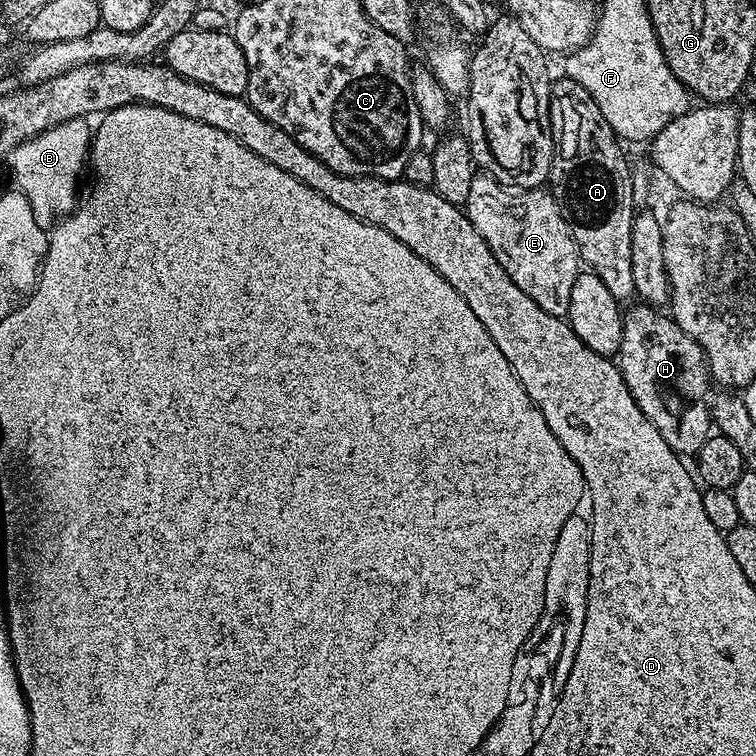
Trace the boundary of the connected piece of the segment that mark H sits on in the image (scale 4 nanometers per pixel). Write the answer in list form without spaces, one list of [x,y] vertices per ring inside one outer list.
[[[633,303],[623,313],[623,317],[624,329],[618,353],[618,367],[622,378],[634,402],[638,402],[638,410],[642,410],[642,414],[656,427],[658,434],[662,434],[662,438],[666,438],[669,446],[681,457],[691,457],[707,442],[714,428],[708,396],[710,375],[703,348],[675,323],[667,311],[653,308],[651,304]]]

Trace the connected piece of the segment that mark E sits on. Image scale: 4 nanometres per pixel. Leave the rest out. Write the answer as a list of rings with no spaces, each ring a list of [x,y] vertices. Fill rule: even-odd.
[[[480,172],[470,186],[464,209],[510,280],[546,313],[560,319],[567,317],[571,289],[582,270],[582,261],[569,224],[562,218],[551,191],[544,188],[512,191]]]

